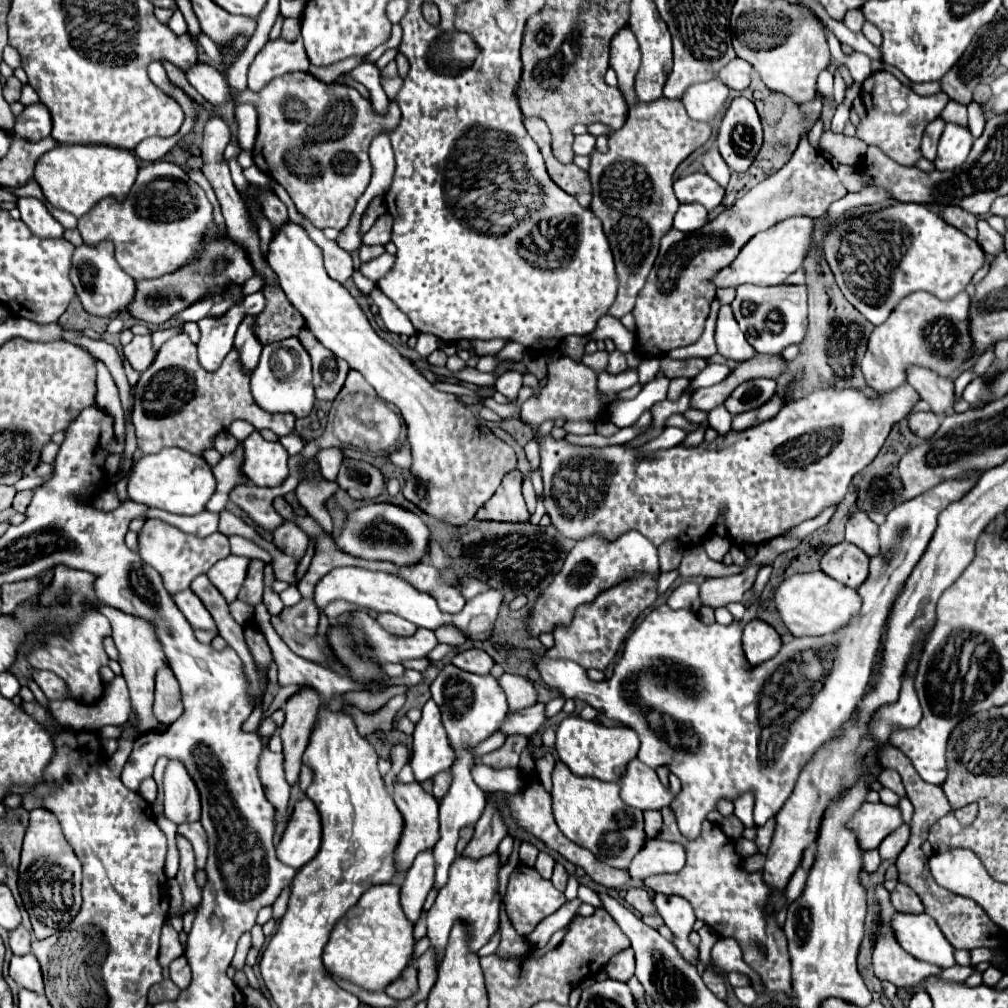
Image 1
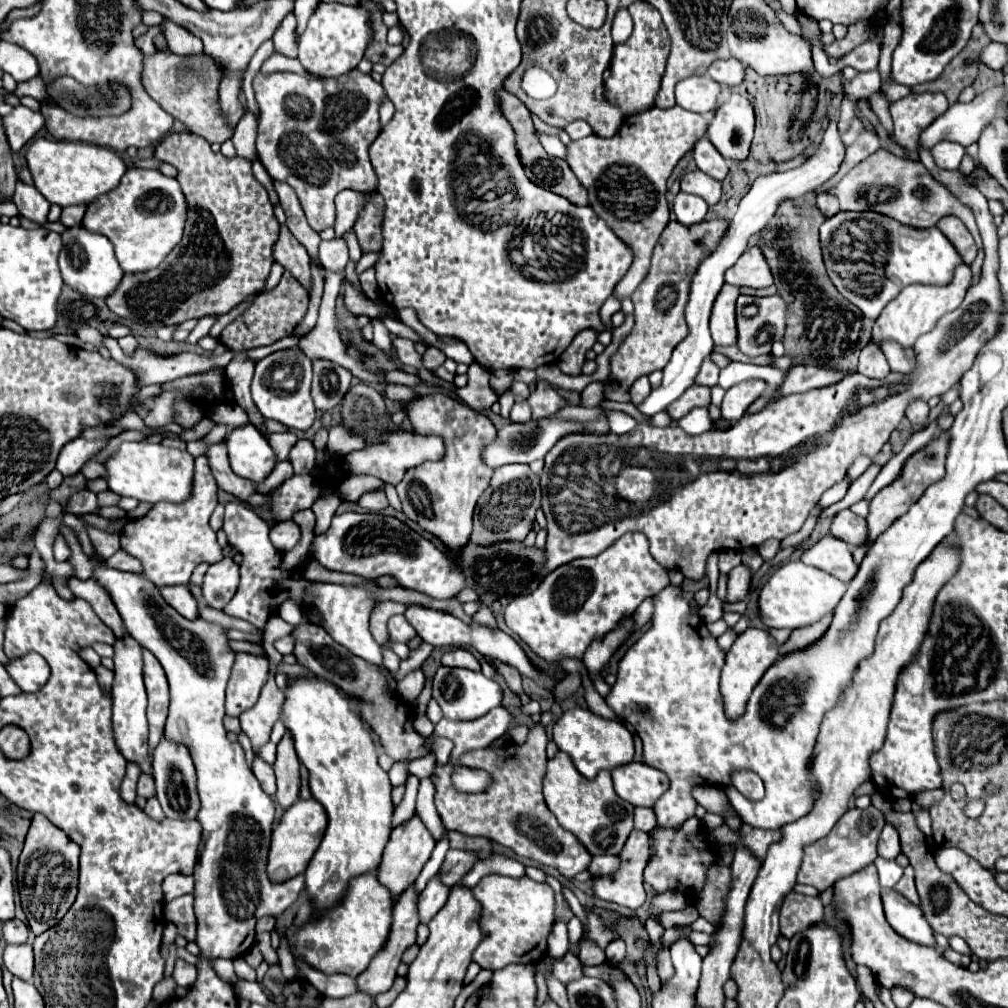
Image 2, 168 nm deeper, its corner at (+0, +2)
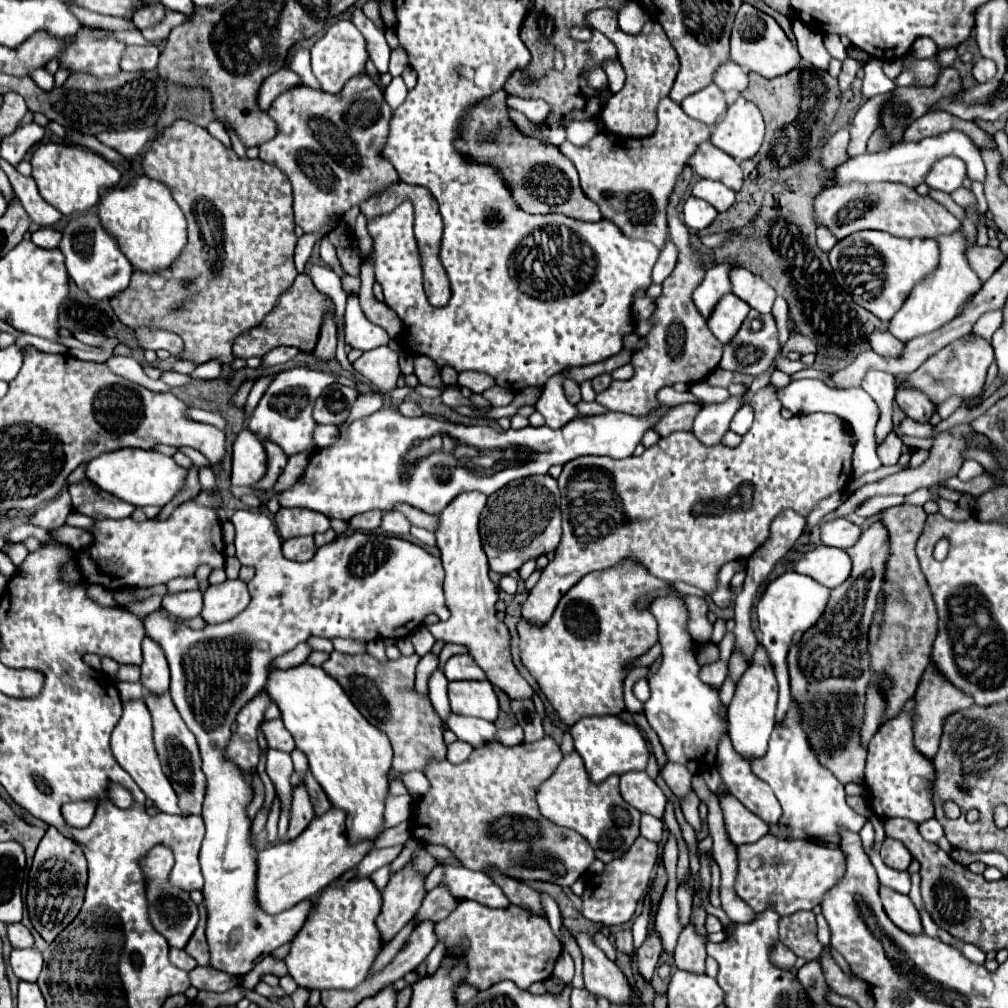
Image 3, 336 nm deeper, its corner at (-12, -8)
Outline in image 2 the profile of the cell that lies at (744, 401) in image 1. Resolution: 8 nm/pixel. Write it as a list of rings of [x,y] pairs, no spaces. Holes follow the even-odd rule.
[[[743,381],[739,385],[733,385],[731,389],[727,389],[723,405],[721,405],[721,415],[727,421],[737,421],[743,417],[743,413],[747,411],[747,407],[759,399],[763,393],[767,391],[767,383],[765,381]]]

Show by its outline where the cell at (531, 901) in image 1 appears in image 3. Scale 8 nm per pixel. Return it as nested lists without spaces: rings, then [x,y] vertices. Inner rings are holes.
[[[461,901],[447,919],[435,925],[435,935],[437,941],[445,945],[445,957],[453,955],[453,951],[467,941],[465,951],[459,955],[469,969],[463,983],[477,991],[485,991],[505,979],[513,981],[519,989],[527,989],[535,981],[549,979],[553,965],[561,955],[561,945],[551,931],[549,921],[545,917],[535,917],[517,905],[511,905],[509,909],[489,909],[481,903]]]

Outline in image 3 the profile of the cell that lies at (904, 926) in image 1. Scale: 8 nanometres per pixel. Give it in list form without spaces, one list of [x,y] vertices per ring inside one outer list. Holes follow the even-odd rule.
[[[883,885],[879,889],[879,895],[881,895],[881,903],[883,903],[883,909],[885,909],[887,917],[899,929],[903,929],[911,935],[919,935],[923,931],[919,911],[915,909],[915,905],[911,903],[911,899],[907,895],[901,895],[901,893],[897,893],[889,887],[883,887]]]

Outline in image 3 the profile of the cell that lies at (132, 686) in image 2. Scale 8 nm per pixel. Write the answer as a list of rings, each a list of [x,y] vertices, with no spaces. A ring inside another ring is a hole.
[[[143,699],[123,703],[123,717],[121,717],[119,725],[115,727],[115,731],[111,735],[111,749],[113,749],[117,763],[133,777],[133,781],[139,785],[139,789],[147,795],[147,799],[153,801],[153,805],[161,813],[187,817],[187,813],[179,809],[177,795],[175,795],[171,783],[169,783],[169,779],[161,771],[161,763],[159,763],[159,757],[157,757],[157,751],[155,751],[155,745],[153,745],[151,713],[147,711],[147,705],[143,703]]]

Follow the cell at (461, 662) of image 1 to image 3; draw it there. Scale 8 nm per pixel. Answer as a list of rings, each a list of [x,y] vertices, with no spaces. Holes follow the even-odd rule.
[[[461,653],[461,655],[453,655],[443,669],[445,677],[449,681],[465,681],[465,679],[485,679],[483,669],[471,659],[469,653]]]

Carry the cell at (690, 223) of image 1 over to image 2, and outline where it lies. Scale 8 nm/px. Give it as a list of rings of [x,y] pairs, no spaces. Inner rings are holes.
[[[683,191],[677,193],[675,203],[673,203],[673,213],[681,225],[695,225],[695,223],[703,221],[707,209],[709,209],[709,205],[701,197],[683,193]]]

